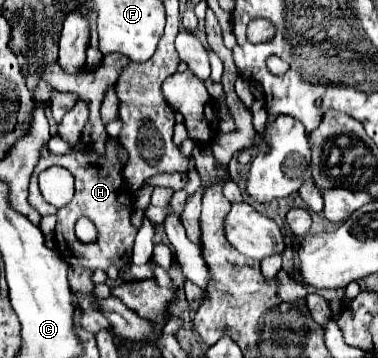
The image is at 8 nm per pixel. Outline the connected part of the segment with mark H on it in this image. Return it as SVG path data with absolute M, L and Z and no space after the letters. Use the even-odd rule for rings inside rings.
M109 138L107 142L107 156L105 158L97 158L91 156L91 150L71 150L71 154L67 156L55 156L49 150L41 152L41 158L31 174L31 184L29 184L29 204L33 208L37 208L41 212L41 216L49 216L49 214L59 214L57 220L57 250L59 254L65 258L67 264L71 266L85 266L91 270L107 270L109 266L115 268L123 268L129 262L129 254L133 250L133 240L137 230L131 226L131 208L125 206L123 202L123 194L125 194L125 184L123 184L123 176L121 176L121 160L115 156L115 140ZM55 160L71 160L71 174L75 178L75 196L71 200L71 206L63 208L63 210L55 210L51 204L47 204L39 192L37 186L37 176L41 170L45 170L47 166L51 166ZM87 216L99 230L99 240L95 244L79 244L75 240L75 222L77 218Z

